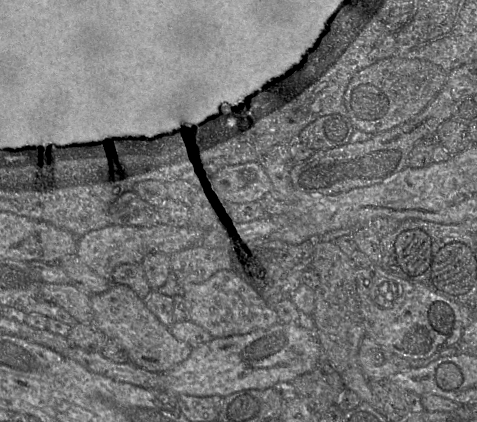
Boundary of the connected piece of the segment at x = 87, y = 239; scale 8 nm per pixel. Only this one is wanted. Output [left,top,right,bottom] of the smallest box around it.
[77,225,148,280]

